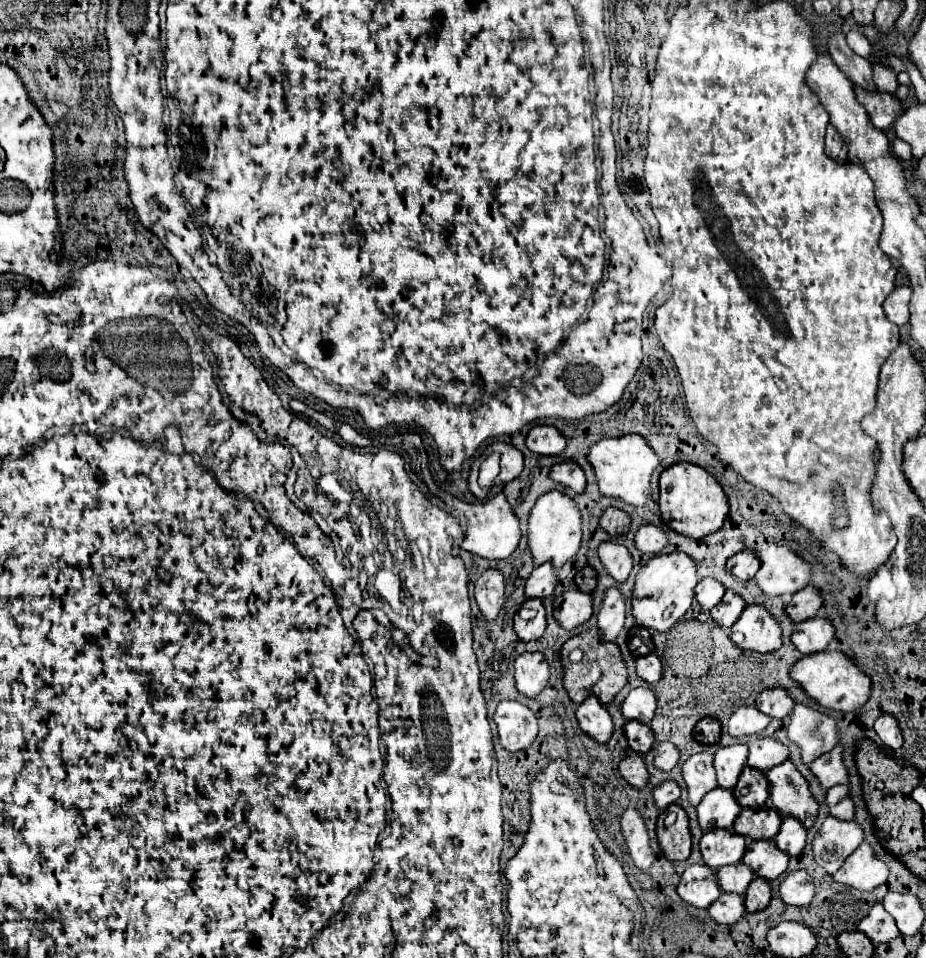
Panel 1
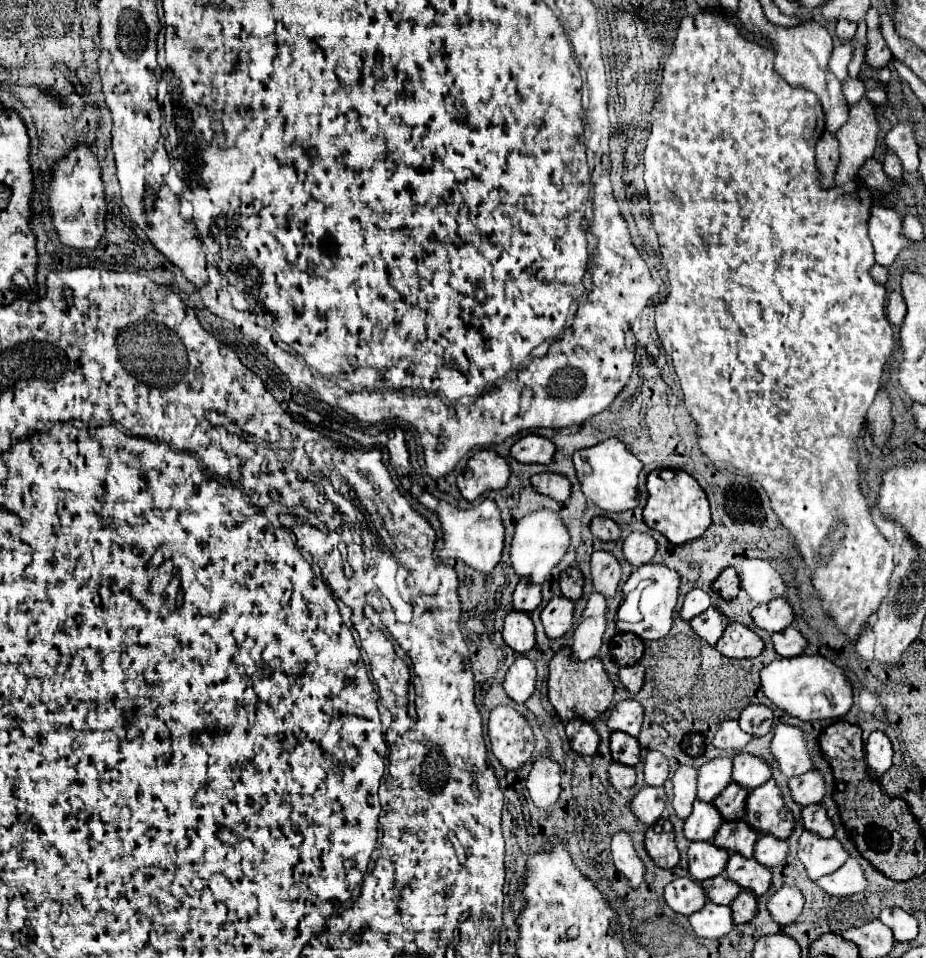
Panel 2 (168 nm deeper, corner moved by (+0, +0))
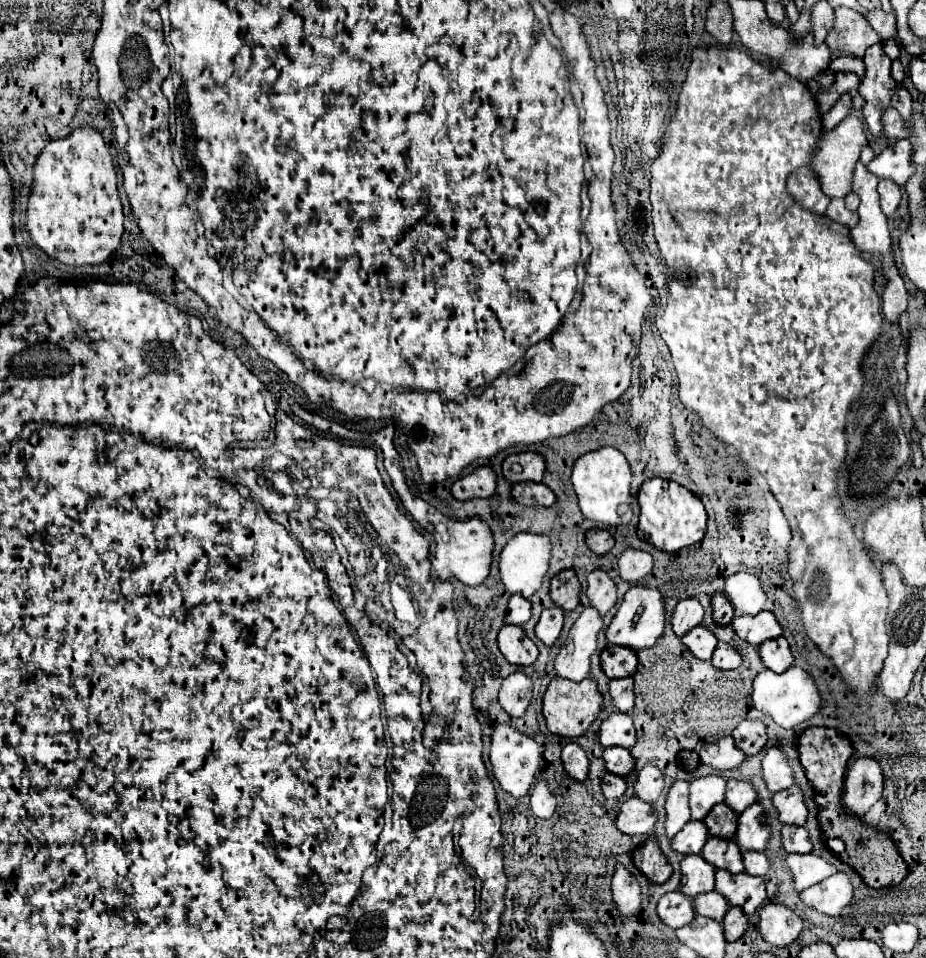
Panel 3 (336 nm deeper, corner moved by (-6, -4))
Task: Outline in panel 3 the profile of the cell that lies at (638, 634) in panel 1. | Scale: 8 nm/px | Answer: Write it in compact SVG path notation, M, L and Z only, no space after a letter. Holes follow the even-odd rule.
M608 645L600 655L600 665L608 679L620 679L620 677L634 675L638 667L638 659L636 659L636 653L628 647Z

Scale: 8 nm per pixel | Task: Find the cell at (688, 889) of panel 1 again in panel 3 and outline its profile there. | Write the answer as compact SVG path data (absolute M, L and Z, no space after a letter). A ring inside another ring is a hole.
M672 891L672 893L666 893L660 901L658 901L658 917L664 925L672 927L672 929L678 929L678 927L684 927L692 921L694 917L694 907L692 907L692 899L682 895L680 891Z

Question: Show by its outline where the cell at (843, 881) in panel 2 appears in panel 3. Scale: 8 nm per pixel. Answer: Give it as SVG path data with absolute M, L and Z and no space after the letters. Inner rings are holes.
M846 873L830 875L828 879L800 891L800 901L824 915L836 917L852 899L852 883Z

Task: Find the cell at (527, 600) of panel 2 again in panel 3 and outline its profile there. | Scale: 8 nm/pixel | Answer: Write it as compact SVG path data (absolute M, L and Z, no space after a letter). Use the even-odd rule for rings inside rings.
M512 595L508 601L508 611L504 615L506 625L524 625L530 619L530 601L522 595Z

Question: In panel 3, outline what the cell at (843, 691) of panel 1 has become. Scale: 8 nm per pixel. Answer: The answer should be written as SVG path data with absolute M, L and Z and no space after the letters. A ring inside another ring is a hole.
M788 667L788 671L784 673L772 673L770 669L764 669L762 673L758 673L754 677L754 691L752 691L752 703L754 709L768 713L780 727L790 729L794 725L800 725L804 721L808 721L810 717L814 717L820 707L822 707L822 699L818 695L818 689L814 685L814 679L802 671L800 667Z

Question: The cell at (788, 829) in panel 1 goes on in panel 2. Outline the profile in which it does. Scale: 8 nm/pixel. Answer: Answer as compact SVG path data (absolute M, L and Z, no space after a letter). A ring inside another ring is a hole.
M760 835L754 851L754 859L758 859L766 867L774 867L784 863L788 857L788 841L774 839L774 835Z

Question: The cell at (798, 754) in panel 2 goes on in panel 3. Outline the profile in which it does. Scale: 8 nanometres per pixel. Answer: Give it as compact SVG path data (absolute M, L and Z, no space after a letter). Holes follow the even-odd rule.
M770 747L762 759L762 779L768 791L776 793L794 785L792 769L780 747Z

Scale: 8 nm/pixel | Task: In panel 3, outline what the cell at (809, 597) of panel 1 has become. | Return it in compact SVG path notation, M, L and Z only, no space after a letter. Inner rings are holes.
M760 611L754 617L734 617L730 625L734 627L736 635L750 645L760 645L782 635L782 627L770 611Z

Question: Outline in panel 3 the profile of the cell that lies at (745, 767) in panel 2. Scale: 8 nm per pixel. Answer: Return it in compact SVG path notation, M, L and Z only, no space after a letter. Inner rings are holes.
M728 781L726 793L724 793L724 803L734 811L742 813L746 807L750 807L756 801L756 791L752 789L750 783L746 781Z

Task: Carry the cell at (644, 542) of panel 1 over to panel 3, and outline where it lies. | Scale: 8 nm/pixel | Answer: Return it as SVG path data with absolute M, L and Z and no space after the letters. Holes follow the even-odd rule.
M626 549L618 559L618 573L624 581L640 581L652 571L652 555L638 549Z

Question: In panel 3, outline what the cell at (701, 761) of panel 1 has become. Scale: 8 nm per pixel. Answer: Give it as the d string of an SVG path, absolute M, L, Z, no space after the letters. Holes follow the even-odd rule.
M676 781L666 795L666 837L674 837L688 821L690 821L690 809L688 809L688 783Z

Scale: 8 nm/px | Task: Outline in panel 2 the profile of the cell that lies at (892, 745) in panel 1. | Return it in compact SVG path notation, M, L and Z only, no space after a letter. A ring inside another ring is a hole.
M872 731L866 741L866 763L870 771L882 775L892 765L892 743L882 731Z

